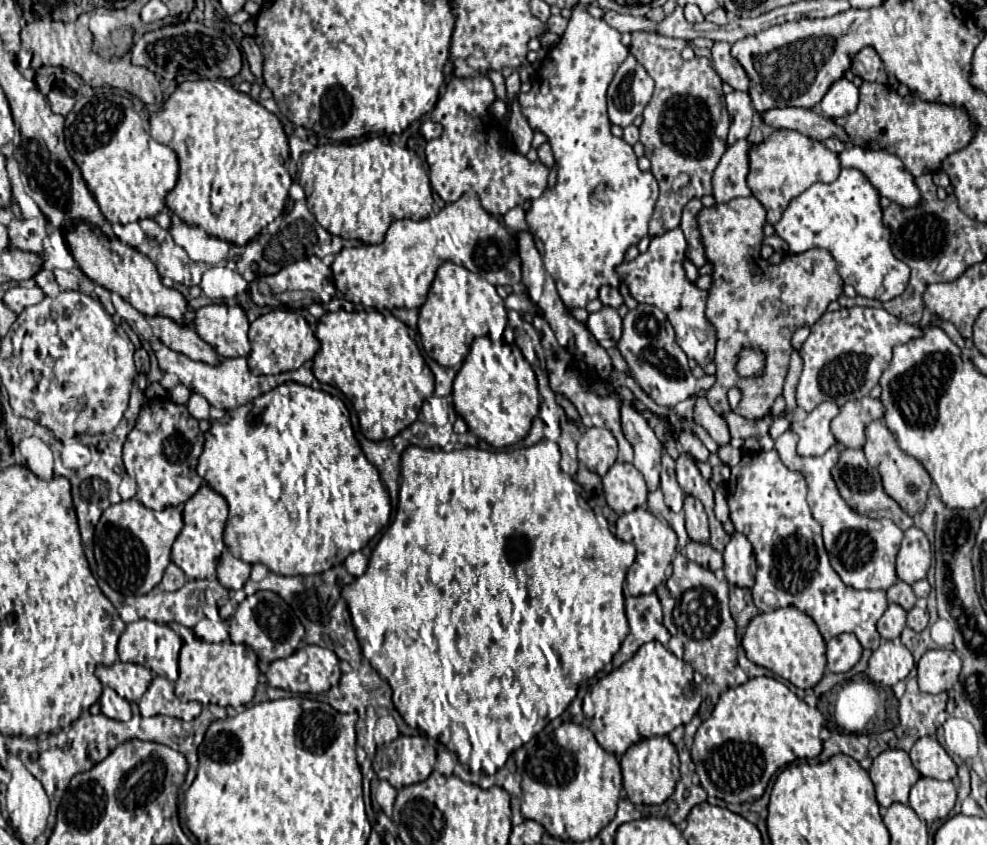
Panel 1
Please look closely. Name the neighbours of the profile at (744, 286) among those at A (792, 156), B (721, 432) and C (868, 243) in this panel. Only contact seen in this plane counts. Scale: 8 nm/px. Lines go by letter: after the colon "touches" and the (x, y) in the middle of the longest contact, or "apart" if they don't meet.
A: touches (762, 205)
B: touches (710, 405)
C: touches (829, 254)

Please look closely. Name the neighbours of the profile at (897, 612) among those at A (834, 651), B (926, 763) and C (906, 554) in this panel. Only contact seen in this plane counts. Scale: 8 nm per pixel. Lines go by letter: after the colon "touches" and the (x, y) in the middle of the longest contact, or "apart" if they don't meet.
A: apart
B: apart
C: apart

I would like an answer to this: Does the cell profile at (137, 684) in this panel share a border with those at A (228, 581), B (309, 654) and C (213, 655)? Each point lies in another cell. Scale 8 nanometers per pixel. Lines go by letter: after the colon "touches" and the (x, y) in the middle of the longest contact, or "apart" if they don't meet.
A: apart
B: apart
C: apart

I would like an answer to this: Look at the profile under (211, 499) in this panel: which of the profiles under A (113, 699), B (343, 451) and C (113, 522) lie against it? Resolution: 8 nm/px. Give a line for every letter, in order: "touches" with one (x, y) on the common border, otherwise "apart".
A: apart
B: touches (227, 509)
C: touches (178, 532)

